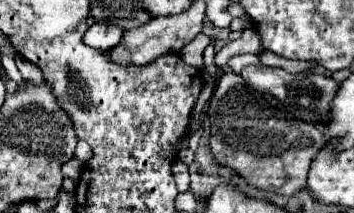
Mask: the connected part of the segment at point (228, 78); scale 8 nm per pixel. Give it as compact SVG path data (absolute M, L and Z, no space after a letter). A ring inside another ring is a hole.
M223 74L213 92L207 118L211 122L209 148L219 164L237 172L249 186L265 192L295 194L305 190L305 178L311 160L323 148L321 130L309 122L277 118L277 108L265 96L241 80L239 74Z

